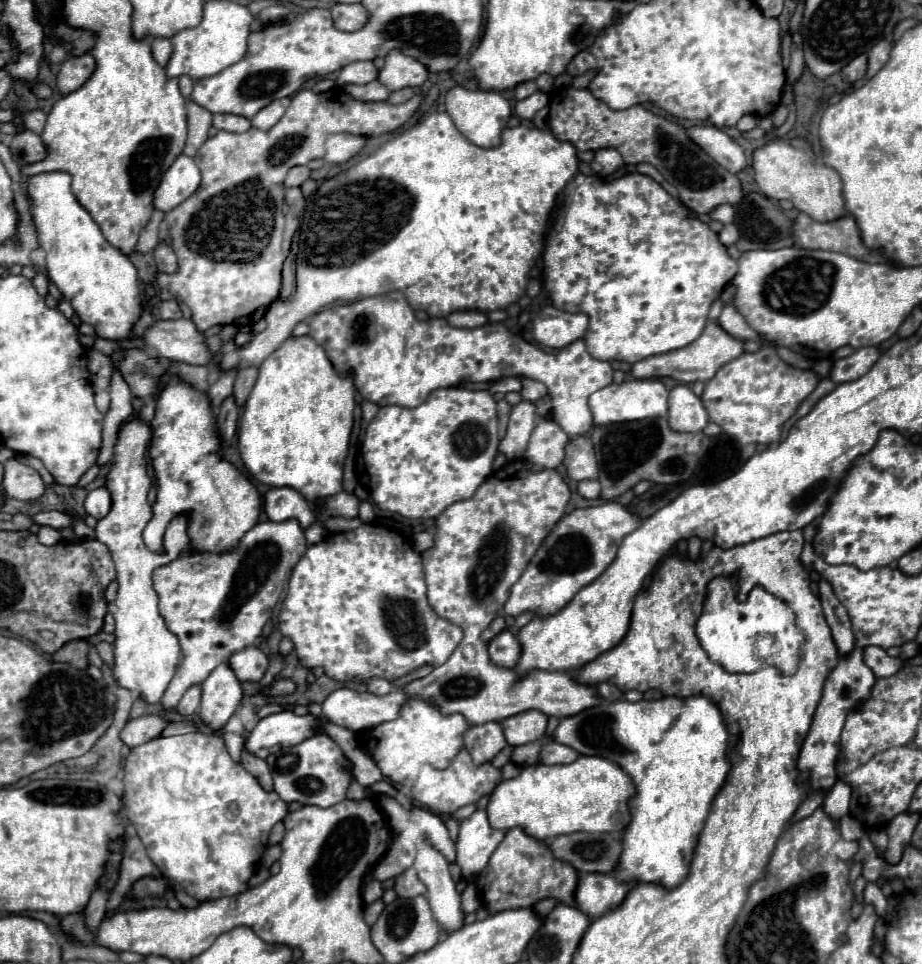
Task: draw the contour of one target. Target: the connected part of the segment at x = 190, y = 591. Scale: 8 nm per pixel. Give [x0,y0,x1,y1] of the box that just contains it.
[153,520,305,710]

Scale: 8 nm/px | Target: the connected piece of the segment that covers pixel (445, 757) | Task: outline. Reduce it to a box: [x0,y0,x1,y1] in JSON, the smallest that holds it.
[357,696,471,788]

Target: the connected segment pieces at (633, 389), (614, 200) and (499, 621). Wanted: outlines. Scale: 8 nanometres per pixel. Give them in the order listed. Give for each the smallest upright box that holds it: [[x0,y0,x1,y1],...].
[[589,380,669,426],[543,172,737,364],[481,616,505,642]]

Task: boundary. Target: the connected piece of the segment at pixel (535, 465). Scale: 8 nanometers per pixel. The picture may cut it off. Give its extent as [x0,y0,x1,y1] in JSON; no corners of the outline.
[525,420,569,472]

